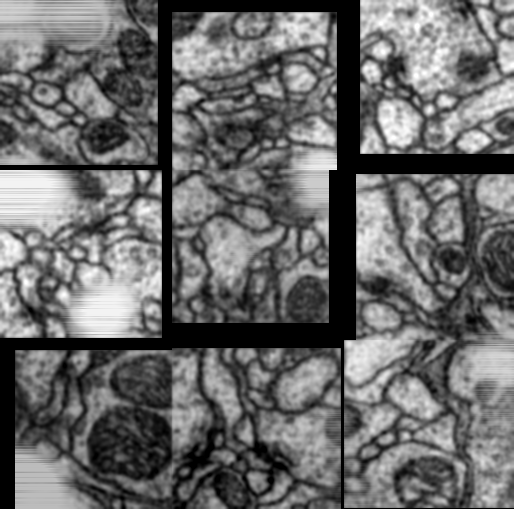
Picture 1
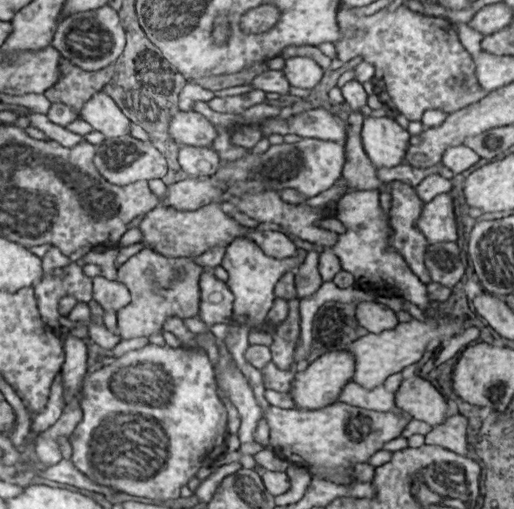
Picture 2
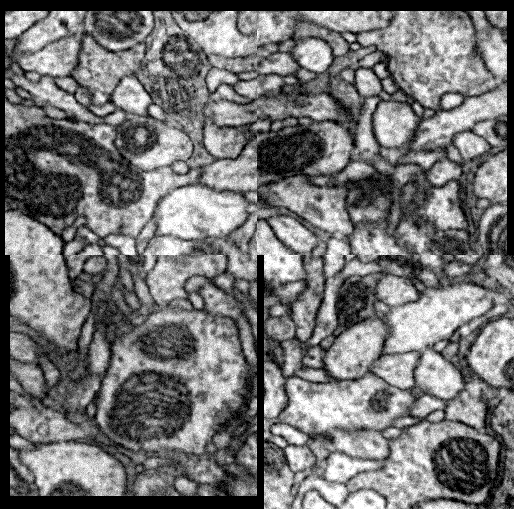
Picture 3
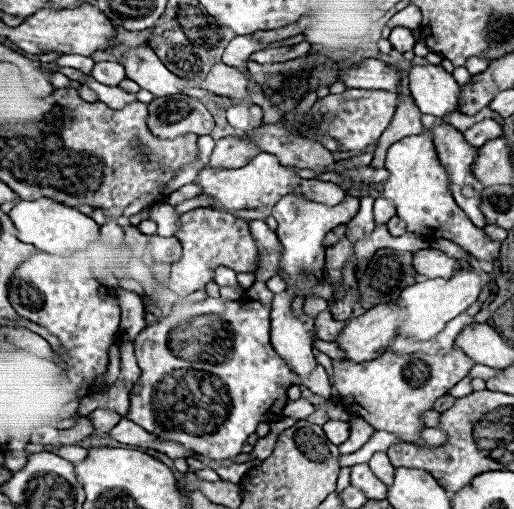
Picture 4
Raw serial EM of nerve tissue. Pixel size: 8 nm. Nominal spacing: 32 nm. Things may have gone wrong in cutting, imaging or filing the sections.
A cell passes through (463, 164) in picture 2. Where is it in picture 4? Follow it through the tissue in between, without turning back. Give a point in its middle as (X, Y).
(507, 104)

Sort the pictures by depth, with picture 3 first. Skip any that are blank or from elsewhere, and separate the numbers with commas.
3, 2, 1, 4

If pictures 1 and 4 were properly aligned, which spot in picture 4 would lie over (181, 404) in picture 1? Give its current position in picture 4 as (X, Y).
(254, 361)

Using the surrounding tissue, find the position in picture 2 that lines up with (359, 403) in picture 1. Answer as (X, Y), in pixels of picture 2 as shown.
(371, 408)

